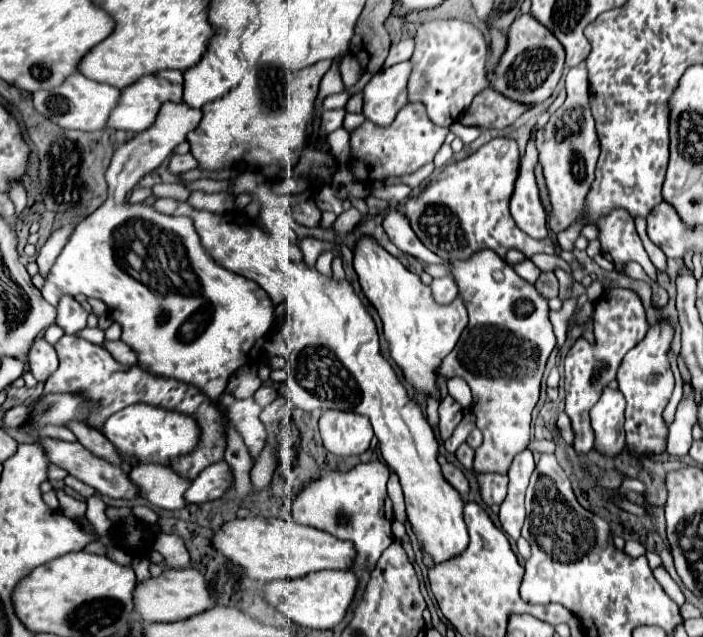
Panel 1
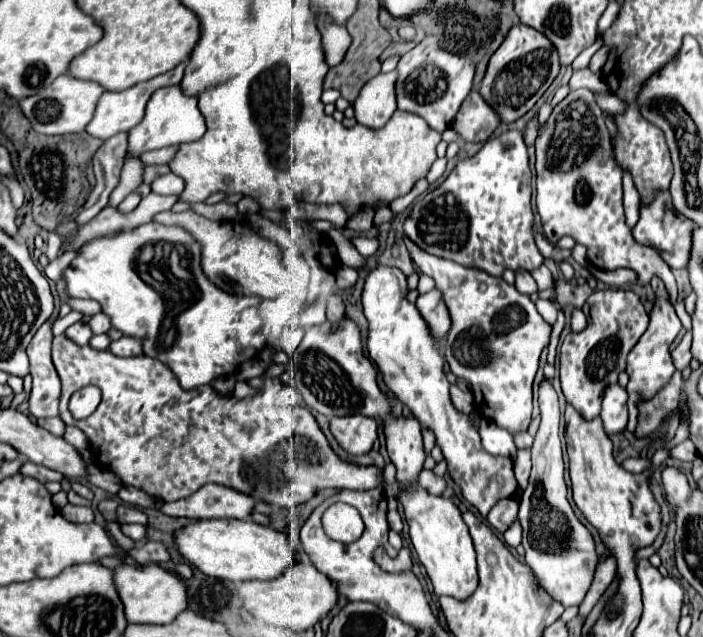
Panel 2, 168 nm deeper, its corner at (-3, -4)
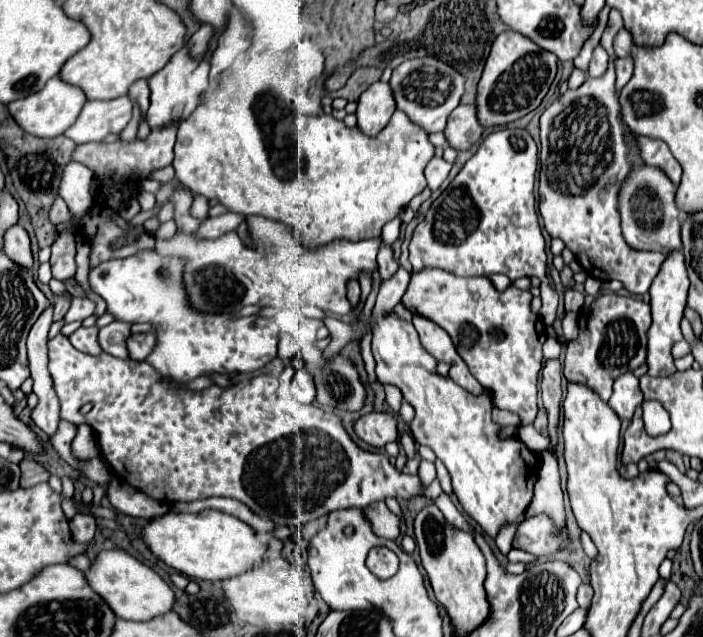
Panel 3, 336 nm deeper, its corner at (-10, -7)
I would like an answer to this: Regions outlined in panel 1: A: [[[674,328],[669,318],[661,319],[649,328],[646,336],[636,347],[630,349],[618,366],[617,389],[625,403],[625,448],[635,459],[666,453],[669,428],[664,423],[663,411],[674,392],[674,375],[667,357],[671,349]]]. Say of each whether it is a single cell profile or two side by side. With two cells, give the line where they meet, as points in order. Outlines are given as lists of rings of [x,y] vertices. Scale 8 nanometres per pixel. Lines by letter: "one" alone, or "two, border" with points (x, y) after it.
A: one

